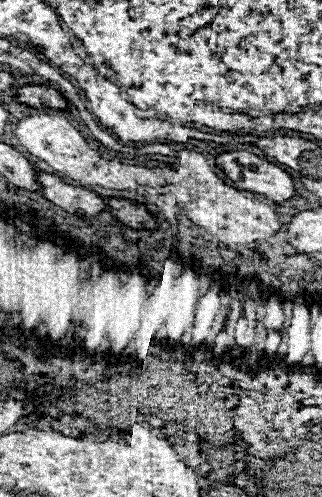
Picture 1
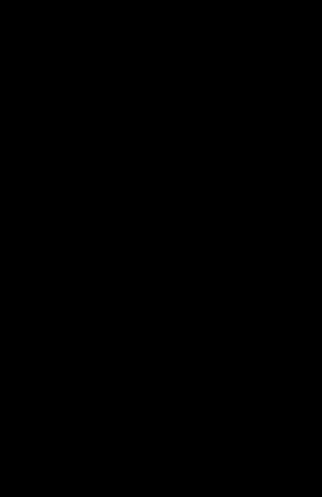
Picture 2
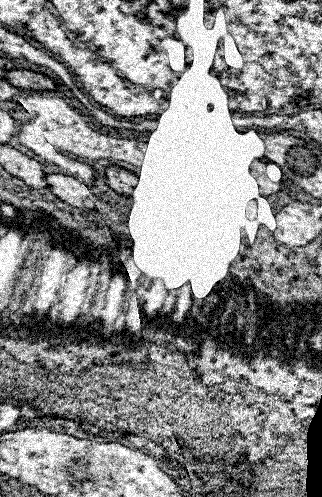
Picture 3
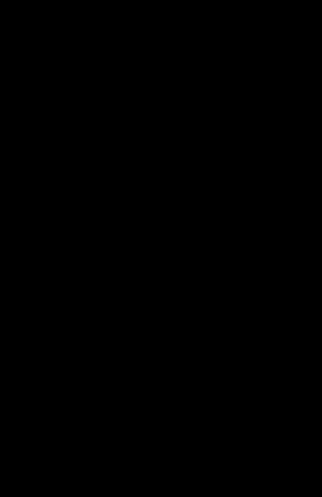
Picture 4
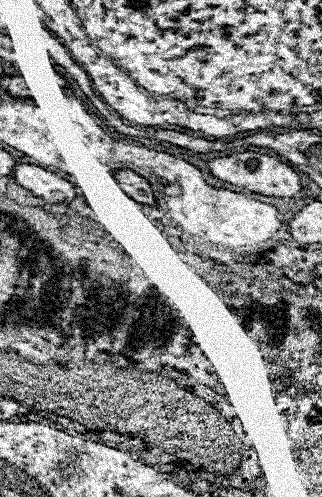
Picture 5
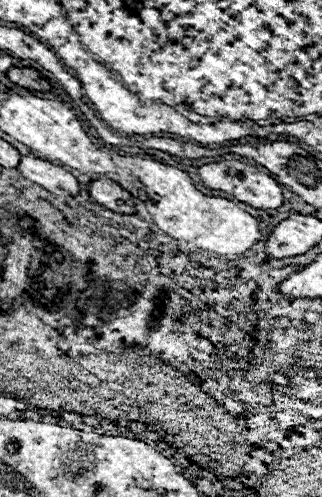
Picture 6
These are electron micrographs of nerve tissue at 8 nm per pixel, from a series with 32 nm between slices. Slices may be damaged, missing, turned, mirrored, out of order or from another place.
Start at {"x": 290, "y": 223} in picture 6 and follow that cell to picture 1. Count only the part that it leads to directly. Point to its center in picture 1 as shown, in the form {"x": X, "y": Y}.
{"x": 315, "y": 230}

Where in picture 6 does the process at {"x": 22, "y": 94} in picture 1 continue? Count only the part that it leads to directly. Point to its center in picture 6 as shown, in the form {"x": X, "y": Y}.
{"x": 25, "y": 78}

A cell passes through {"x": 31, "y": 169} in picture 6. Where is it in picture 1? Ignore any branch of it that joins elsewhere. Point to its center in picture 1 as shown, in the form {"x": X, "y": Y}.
{"x": 77, "y": 201}

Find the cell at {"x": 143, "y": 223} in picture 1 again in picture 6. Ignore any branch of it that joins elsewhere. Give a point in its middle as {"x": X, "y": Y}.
{"x": 109, "y": 194}

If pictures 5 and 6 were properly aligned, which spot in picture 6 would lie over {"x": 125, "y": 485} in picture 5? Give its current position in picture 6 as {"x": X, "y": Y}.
{"x": 149, "y": 475}

